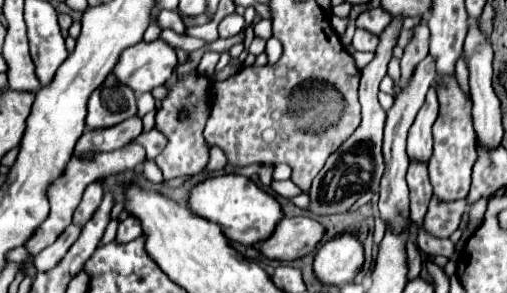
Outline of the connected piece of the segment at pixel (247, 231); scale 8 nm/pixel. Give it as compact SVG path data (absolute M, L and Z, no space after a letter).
M219 175L205 179L191 191L189 209L219 225L227 239L243 245L257 245L265 241L267 237L271 237L275 225L279 225L279 221L283 219L281 203L243 175Z

